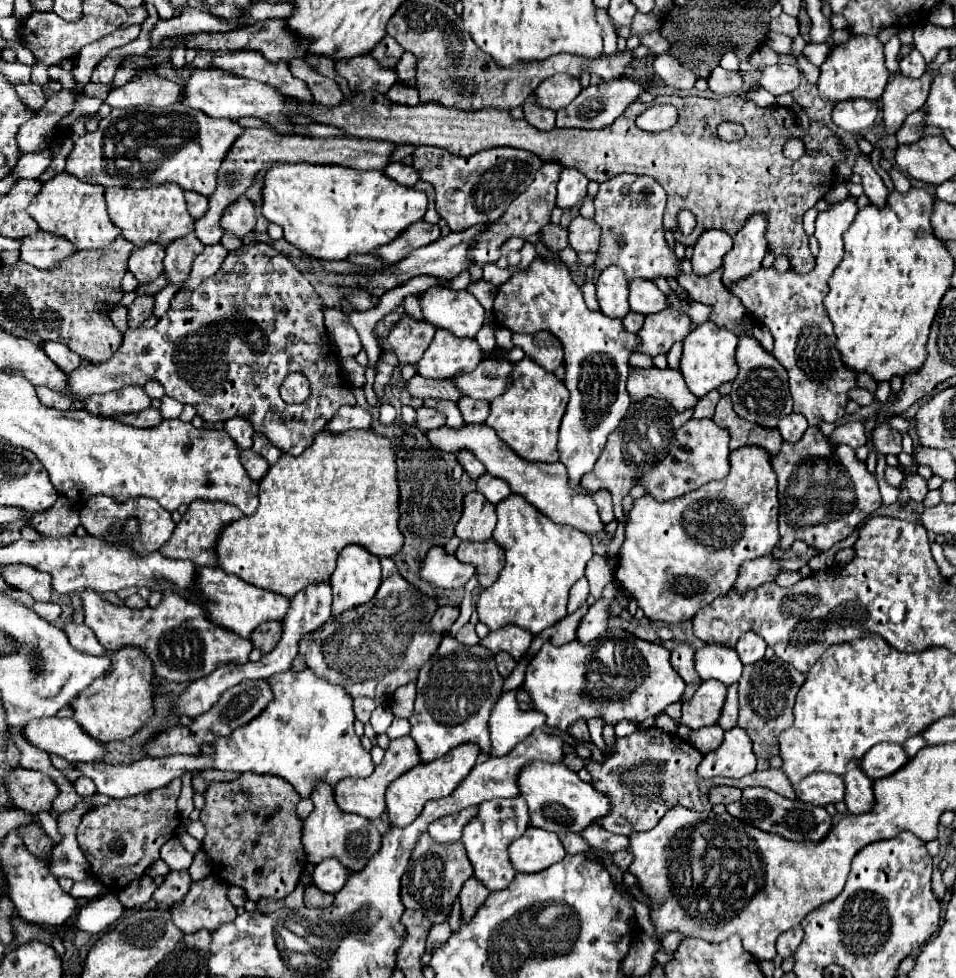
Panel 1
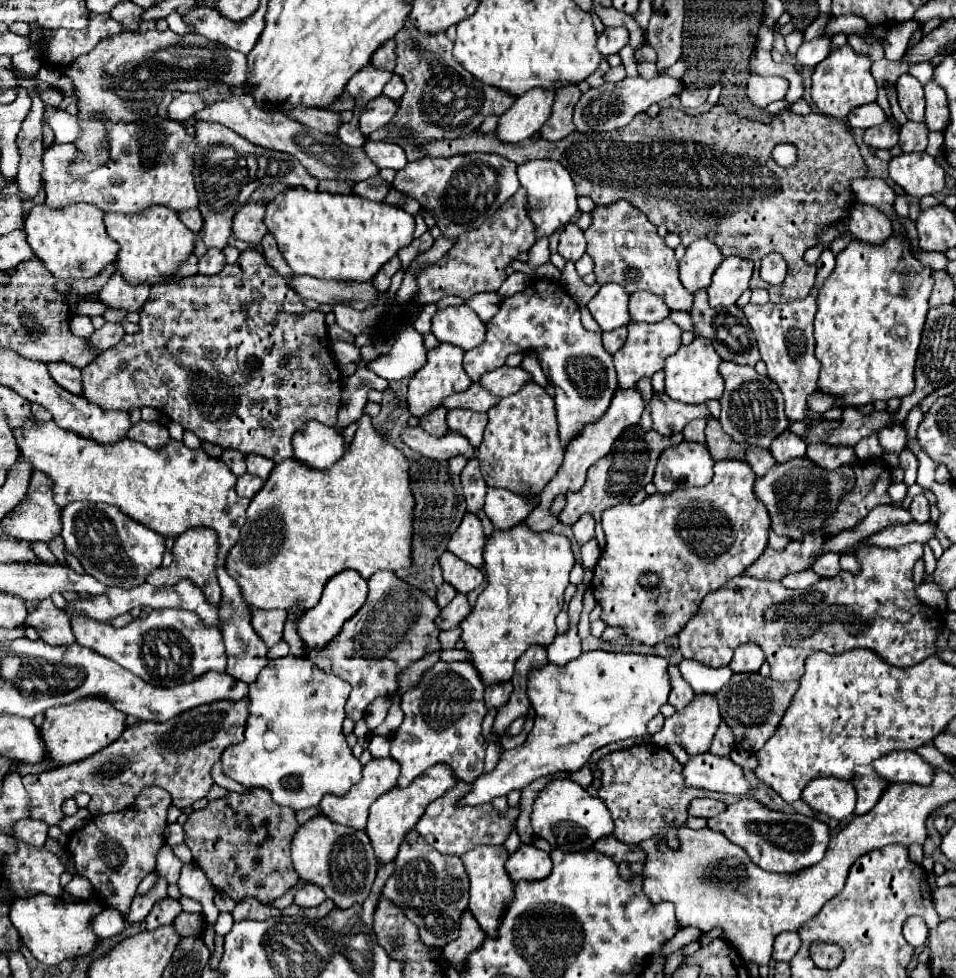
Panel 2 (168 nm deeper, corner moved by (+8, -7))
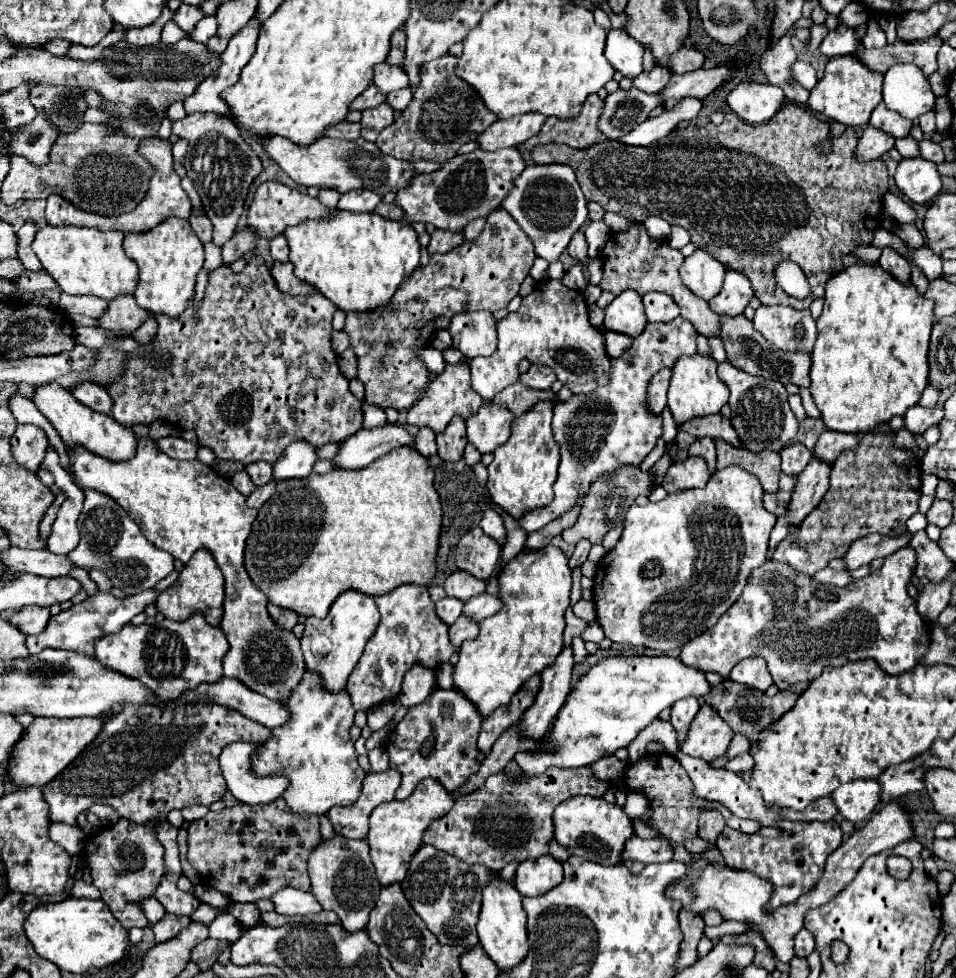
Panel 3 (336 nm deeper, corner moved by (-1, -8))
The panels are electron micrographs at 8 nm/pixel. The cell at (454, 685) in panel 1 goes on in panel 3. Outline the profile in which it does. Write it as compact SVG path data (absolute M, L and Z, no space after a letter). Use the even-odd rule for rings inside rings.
M438 688L428 696L426 704L422 702L418 706L408 708L408 714L400 720L400 724L386 742L386 750L390 752L390 768L402 774L402 784L396 790L396 798L406 800L414 792L416 784L424 778L438 778L442 786L450 792L464 786L464 782L480 768L480 760L478 760L480 750L476 746L476 740L482 722L484 718L480 710L474 706L474 702L470 702L456 688L452 690ZM432 736L434 736L434 746L430 754L424 756L422 744Z

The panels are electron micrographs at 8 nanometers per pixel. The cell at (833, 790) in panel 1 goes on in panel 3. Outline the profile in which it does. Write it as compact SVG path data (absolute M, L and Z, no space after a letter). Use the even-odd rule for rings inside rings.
M852 780L840 784L830 798L834 800L838 812L854 822L862 824L870 812L878 806L878 782L876 780Z

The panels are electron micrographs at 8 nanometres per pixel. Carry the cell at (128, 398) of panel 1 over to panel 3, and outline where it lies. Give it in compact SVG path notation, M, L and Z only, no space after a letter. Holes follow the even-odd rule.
M50 382L44 386L36 386L32 402L52 422L52 426L58 430L58 434L62 436L66 446L84 446L90 452L94 452L102 458L108 458L108 460L128 460L134 456L138 438L134 436L132 426L118 424L118 420L114 420L112 416L94 412L92 408L78 404L78 400L74 400L74 396L70 396L70 392L66 388L62 388L60 384Z

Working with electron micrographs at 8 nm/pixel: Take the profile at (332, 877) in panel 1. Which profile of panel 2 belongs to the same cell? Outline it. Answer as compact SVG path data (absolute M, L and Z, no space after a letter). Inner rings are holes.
M305 883L305 885L295 893L293 903L299 905L299 907L317 907L317 905L321 905L325 899L327 899L327 897L323 895L323 891L321 891L319 887Z

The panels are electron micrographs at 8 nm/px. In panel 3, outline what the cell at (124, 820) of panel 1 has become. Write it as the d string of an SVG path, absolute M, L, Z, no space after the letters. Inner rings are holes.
M120 818L116 824L100 828L86 840L84 860L90 868L94 886L100 890L102 900L124 928L146 928L148 920L138 902L154 894L158 880L164 874L164 846L156 836L156 824L134 824Z

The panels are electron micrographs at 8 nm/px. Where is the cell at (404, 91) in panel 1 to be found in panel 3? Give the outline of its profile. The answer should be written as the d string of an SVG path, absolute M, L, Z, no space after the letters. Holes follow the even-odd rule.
M380 104L376 108L364 110L362 112L362 138L368 142L374 142L378 138L378 134L394 122L394 110L390 104Z

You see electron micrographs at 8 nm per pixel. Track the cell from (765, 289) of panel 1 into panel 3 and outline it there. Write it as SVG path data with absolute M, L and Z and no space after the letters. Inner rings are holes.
M760 306L754 314L754 328L778 350L812 354L818 328L810 312L788 306Z

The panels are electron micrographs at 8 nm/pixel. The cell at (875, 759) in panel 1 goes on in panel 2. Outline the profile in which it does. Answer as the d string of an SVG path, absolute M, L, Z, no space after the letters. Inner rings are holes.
M895 751L879 757L873 763L875 771L889 779L889 783L917 783L929 785L933 781L933 767L915 751Z

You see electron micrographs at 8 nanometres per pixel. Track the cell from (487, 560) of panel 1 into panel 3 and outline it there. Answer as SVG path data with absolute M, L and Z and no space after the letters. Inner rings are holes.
M456 570L452 572L446 582L444 582L444 590L448 596L454 596L458 600L468 600L470 596L476 596L476 594L482 594L486 590L486 582L472 576L470 572L464 572L464 570Z

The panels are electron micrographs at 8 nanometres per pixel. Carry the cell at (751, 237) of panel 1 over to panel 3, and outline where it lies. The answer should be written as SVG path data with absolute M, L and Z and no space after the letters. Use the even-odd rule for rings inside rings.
M728 270L720 294L716 294L708 304L716 314L736 316L744 312L752 296L754 292L750 288L750 280L738 270Z

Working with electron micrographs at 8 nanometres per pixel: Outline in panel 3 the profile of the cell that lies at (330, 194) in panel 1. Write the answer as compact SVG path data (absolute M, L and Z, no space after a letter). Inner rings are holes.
M332 210L332 212L330 212L326 218L322 218L322 220L310 220L310 218L308 218L308 220L300 222L298 226L286 228L284 236L288 238L290 262L294 264L294 274L296 274L300 280L316 286L318 292L322 292L328 300L332 300L332 302L334 302L340 310L344 310L344 312L350 312L350 310L374 310L374 308L378 308L378 306L382 306L382 304L388 304L390 298L394 296L396 288L400 286L400 282L402 282L410 272L414 272L414 268L418 268L418 262L420 262L420 242L418 242L416 230L414 230L410 224L402 224L400 220L388 220L388 218L382 218L380 214L356 214L356 212L348 212L348 210Z

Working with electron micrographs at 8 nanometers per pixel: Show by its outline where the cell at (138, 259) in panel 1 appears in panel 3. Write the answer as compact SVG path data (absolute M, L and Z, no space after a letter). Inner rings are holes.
M120 294L110 302L106 314L100 318L100 326L112 330L114 334L130 336L148 316L150 312L146 312L144 308L138 308L134 296Z

